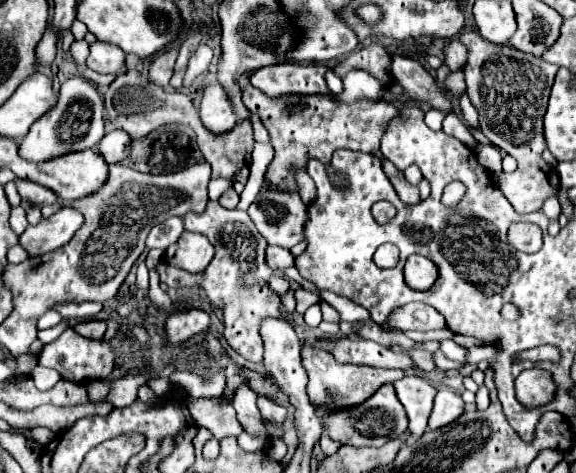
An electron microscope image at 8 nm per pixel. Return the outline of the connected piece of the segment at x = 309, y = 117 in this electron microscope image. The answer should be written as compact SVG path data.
M253 85L243 91L243 103L251 113L261 117L271 135L275 157L265 173L267 185L289 193L299 193L299 185L291 173L293 167L305 167L309 159L329 161L335 149L379 151L389 121L399 115L399 109L385 101L357 101L355 105L339 105L339 101L331 101L331 97L287 97L287 101L271 101Z

